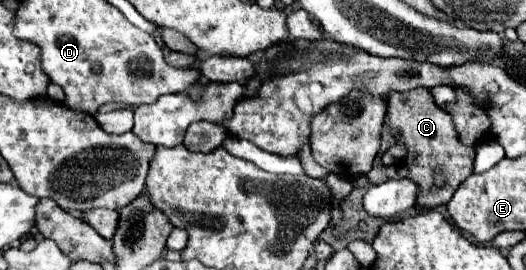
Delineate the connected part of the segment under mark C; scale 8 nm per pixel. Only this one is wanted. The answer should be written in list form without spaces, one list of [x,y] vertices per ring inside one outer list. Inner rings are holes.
[[[414,88],[408,92],[390,92],[388,94],[388,126],[396,134],[396,142],[406,146],[406,158],[402,166],[408,168],[408,178],[418,184],[418,210],[434,210],[446,204],[456,192],[458,184],[466,180],[466,174],[472,174],[474,148],[468,148],[460,142],[460,136],[454,128],[452,116],[438,106],[426,88]],[[440,174],[446,178],[446,186],[434,188],[434,178]]]

